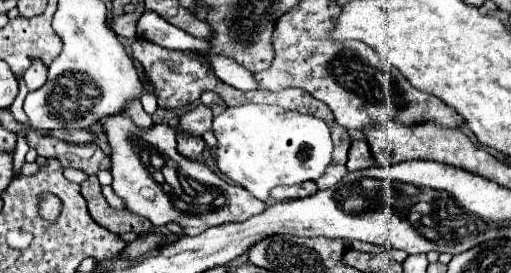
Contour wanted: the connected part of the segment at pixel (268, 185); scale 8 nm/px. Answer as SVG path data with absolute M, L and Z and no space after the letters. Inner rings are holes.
M279 105L227 107L213 119L213 135L217 139L213 151L215 169L261 201L267 201L269 191L277 185L319 179L331 163L333 153L329 127L319 117L289 111Z

